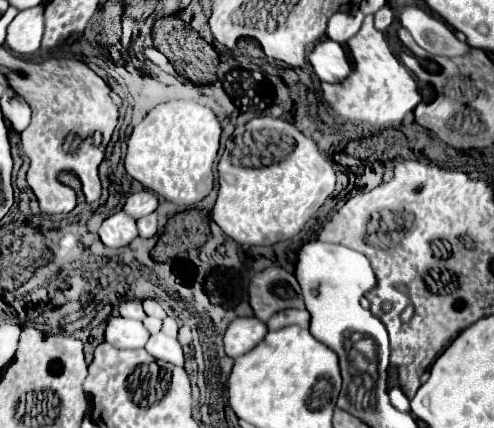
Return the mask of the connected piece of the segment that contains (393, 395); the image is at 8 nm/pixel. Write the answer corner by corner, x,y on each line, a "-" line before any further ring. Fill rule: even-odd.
392,388
390,392
388,392
388,396
390,396
390,404
396,408
396,410
402,410
402,412
410,412
410,400
404,396
404,392
400,390
400,388

